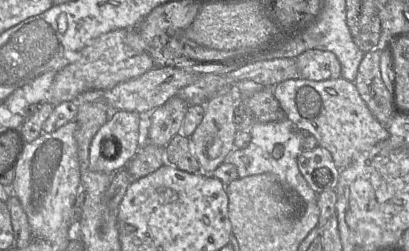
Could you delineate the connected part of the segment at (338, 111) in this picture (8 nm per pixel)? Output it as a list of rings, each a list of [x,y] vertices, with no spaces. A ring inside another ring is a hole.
[[[343,77],[320,81],[288,79],[273,86],[272,91],[286,118],[298,129],[310,132],[318,145],[331,153],[339,171],[389,137],[387,128],[373,116],[355,83]]]

